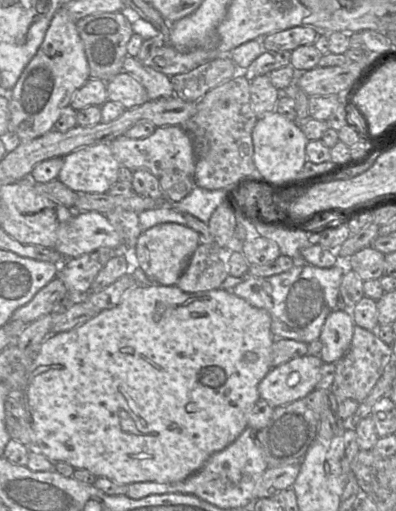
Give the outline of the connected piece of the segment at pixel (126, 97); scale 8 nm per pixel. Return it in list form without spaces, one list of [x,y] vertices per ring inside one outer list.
[[[121,71],[106,82],[108,100],[125,109],[140,106],[149,100],[146,89],[137,78]]]

